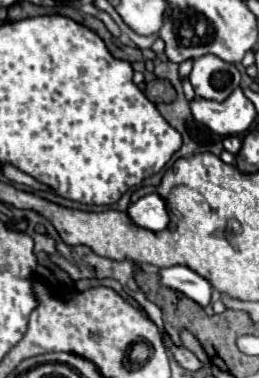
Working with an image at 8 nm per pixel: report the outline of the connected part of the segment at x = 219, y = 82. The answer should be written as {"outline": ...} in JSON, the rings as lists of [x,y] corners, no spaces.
{"outline":[[[204,54],[194,60],[188,80],[198,98],[224,102],[224,98],[238,88],[240,72],[234,64],[228,64],[214,54]]]}

